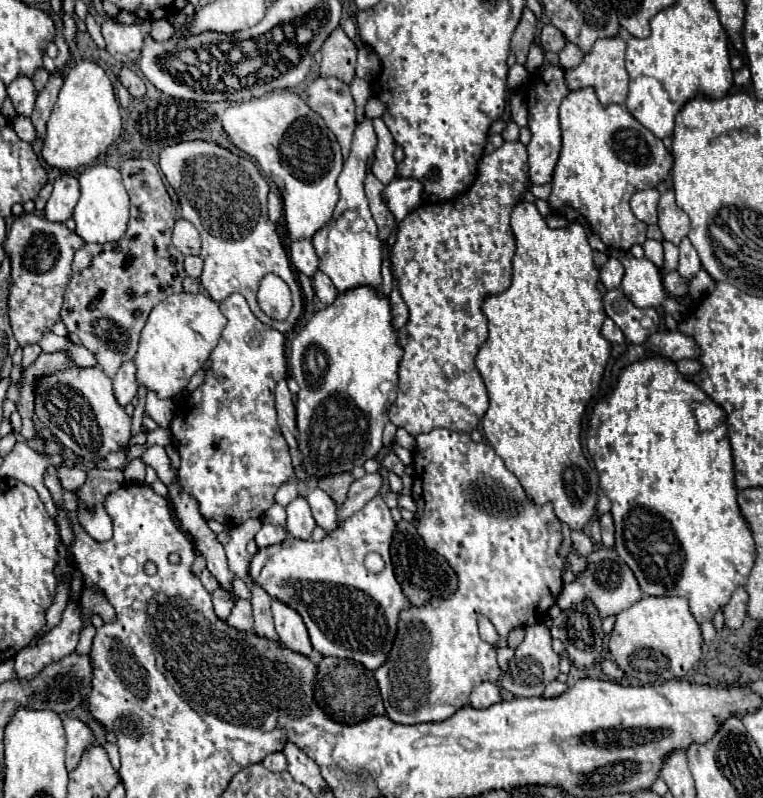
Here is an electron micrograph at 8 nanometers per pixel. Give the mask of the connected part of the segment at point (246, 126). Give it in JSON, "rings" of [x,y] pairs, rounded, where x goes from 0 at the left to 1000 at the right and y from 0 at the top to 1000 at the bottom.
{"rings":[[[359,113],[349,120],[299,133],[291,143],[291,160],[301,178],[330,195],[341,216],[364,233],[380,298],[409,301],[435,273],[443,253],[440,223],[451,206],[446,180],[422,145],[414,143],[396,120],[380,113]]]}

